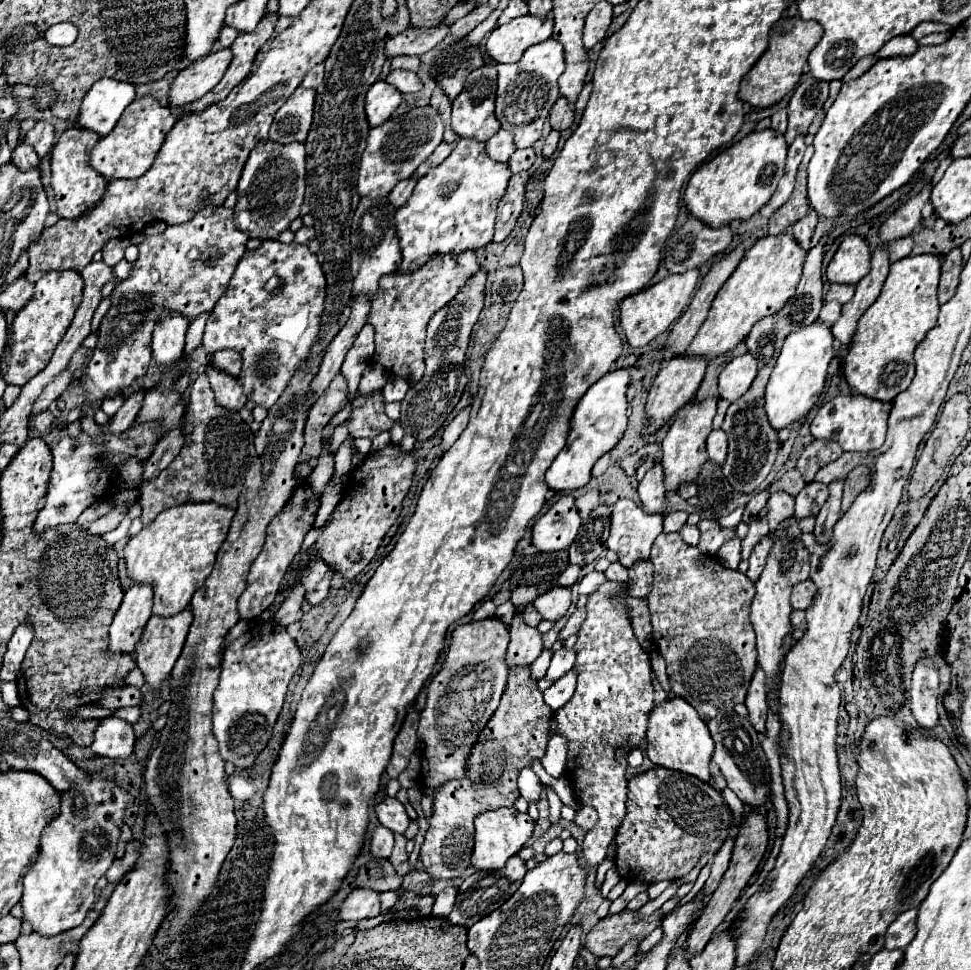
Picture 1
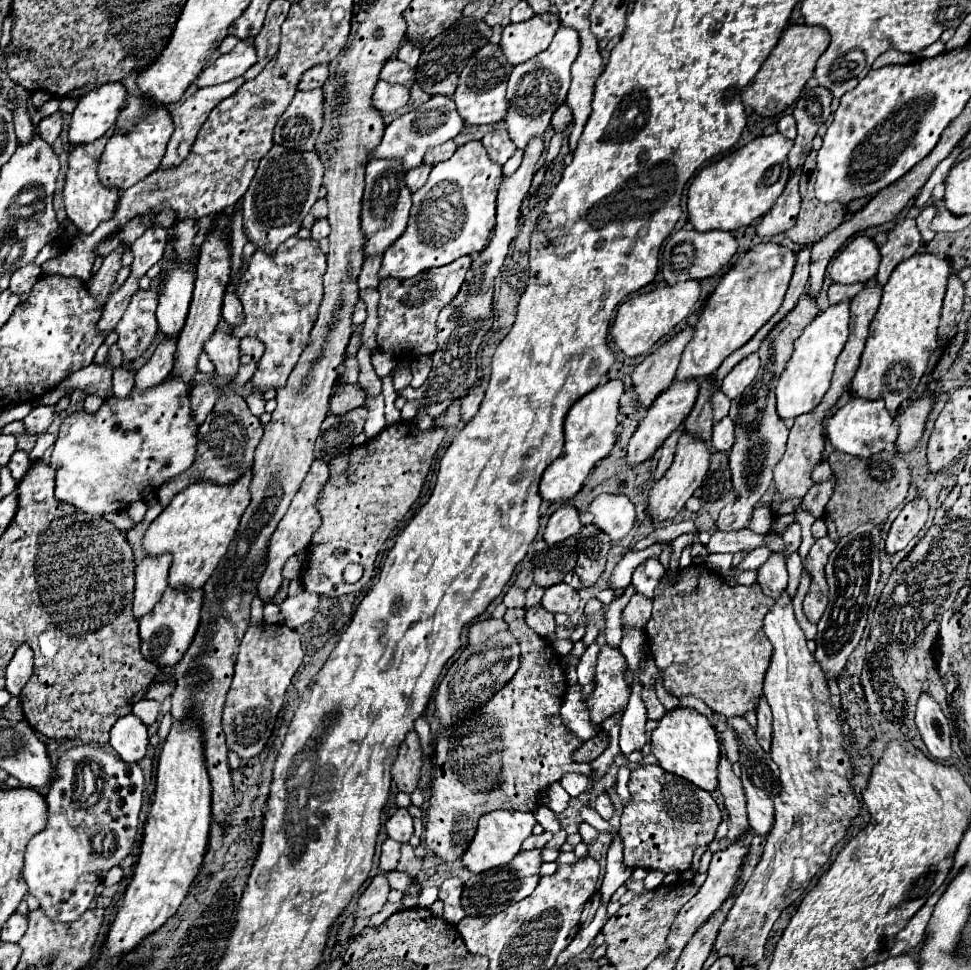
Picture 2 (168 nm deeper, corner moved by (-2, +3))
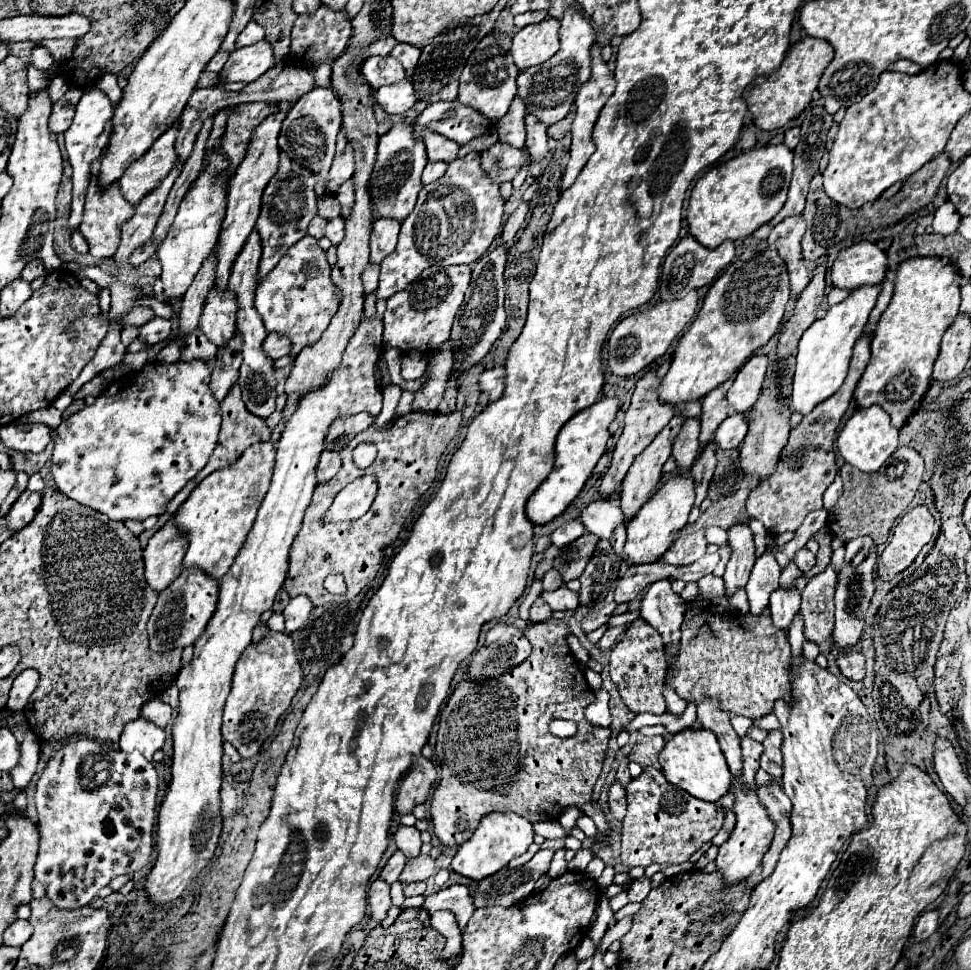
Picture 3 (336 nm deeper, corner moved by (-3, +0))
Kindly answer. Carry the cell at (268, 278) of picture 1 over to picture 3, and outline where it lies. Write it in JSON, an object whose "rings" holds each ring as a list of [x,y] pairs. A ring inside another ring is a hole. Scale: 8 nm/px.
{"rings":[[[305,235],[295,243],[277,263],[275,271],[271,271],[255,291],[255,309],[259,311],[265,329],[269,333],[275,331],[287,335],[293,343],[293,355],[299,355],[301,349],[309,347],[323,335],[331,317],[337,313],[339,303],[341,293],[331,281],[331,265],[327,263],[325,251],[311,235]]]}

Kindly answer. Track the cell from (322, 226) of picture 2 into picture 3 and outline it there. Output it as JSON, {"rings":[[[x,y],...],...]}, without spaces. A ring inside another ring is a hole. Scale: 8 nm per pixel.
{"rings":[[[343,217],[329,219],[327,229],[325,229],[325,237],[331,239],[335,245],[339,245],[343,241],[343,237],[345,237],[345,219]]]}

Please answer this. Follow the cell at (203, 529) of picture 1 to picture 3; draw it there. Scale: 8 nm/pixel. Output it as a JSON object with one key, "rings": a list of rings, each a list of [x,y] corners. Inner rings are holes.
{"rings":[[[261,441],[251,445],[241,453],[235,463],[217,469],[209,477],[205,477],[193,489],[189,499],[177,509],[177,527],[189,539],[189,549],[183,559],[183,565],[187,569],[199,567],[215,579],[221,579],[229,571],[247,539],[247,533],[255,523],[257,509],[269,489],[275,453],[277,445],[273,441]]]}

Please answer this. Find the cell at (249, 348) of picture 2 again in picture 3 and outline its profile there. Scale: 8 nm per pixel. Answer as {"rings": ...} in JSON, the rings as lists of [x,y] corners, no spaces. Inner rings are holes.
{"rings":[[[269,333],[269,337],[267,337],[265,343],[263,343],[263,349],[267,351],[267,355],[269,355],[271,359],[281,359],[281,357],[289,355],[289,351],[291,351],[291,341],[289,341],[285,335]]]}

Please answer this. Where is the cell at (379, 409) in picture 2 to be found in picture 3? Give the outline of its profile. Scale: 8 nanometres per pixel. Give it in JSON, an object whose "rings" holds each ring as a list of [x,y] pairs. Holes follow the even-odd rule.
{"rings":[[[371,317],[371,319],[363,319],[355,331],[355,335],[351,337],[345,353],[343,353],[343,361],[341,365],[329,375],[329,379],[323,383],[323,387],[309,391],[307,395],[303,395],[297,403],[295,413],[291,415],[291,419],[287,421],[281,439],[279,439],[279,451],[277,451],[277,461],[275,461],[275,471],[273,471],[273,479],[269,485],[269,491],[259,507],[259,515],[257,521],[243,545],[243,549],[239,551],[235,563],[231,565],[231,569],[227,571],[227,575],[223,575],[219,579],[221,589],[219,589],[219,601],[217,601],[217,609],[211,617],[211,621],[207,623],[203,635],[195,641],[195,655],[191,659],[191,663],[187,667],[183,667],[177,675],[175,685],[179,687],[179,695],[181,695],[181,705],[179,705],[179,713],[173,721],[173,767],[171,767],[171,783],[167,789],[167,795],[159,807],[159,819],[157,819],[157,861],[147,877],[145,889],[149,893],[149,901],[161,905],[161,903],[169,903],[173,899],[177,899],[185,887],[199,875],[201,869],[205,869],[217,849],[217,841],[221,835],[221,779],[223,779],[223,771],[221,771],[221,757],[223,757],[223,737],[221,737],[221,715],[223,715],[223,707],[225,707],[225,699],[231,691],[231,679],[233,679],[233,671],[235,671],[235,663],[239,661],[241,653],[251,645],[251,637],[253,637],[253,627],[259,623],[261,615],[265,611],[271,609],[277,591],[281,589],[285,577],[287,577],[287,567],[289,567],[289,547],[293,543],[293,539],[297,537],[301,525],[303,525],[303,515],[305,509],[311,505],[311,497],[313,491],[317,487],[317,463],[319,457],[325,449],[325,437],[327,437],[327,429],[329,425],[339,419],[339,417],[349,417],[349,415],[357,415],[361,411],[367,411],[371,415],[379,415],[381,411],[381,389],[379,383],[375,379],[375,365],[381,359],[383,353],[383,317]]]}

